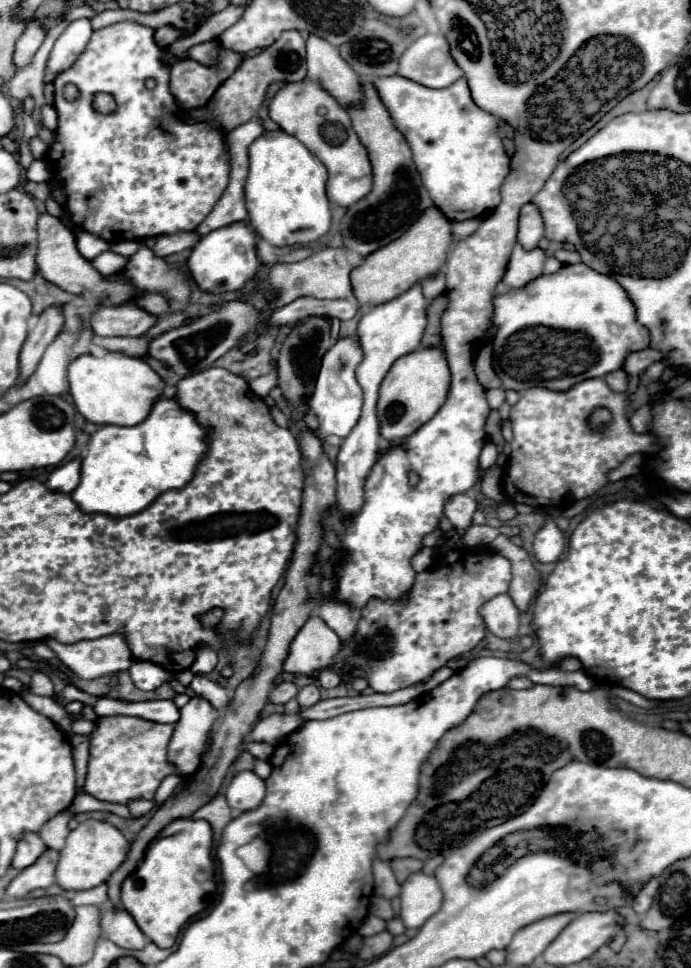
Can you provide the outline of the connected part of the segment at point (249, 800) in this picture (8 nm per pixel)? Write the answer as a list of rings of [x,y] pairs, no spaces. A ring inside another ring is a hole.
[[[251,770],[237,772],[227,788],[227,802],[233,810],[247,812],[257,808],[265,798],[265,780]]]

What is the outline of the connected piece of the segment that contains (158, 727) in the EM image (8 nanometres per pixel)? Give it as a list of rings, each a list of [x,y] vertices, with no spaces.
[[[131,716],[97,718],[97,732],[89,748],[89,768],[83,792],[105,802],[127,804],[135,798],[153,800],[161,780],[175,774],[167,762],[167,744],[173,736],[173,724],[157,724]]]

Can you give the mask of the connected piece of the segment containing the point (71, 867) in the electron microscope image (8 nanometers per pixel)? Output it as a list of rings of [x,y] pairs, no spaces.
[[[85,820],[67,836],[67,844],[61,850],[61,858],[55,872],[57,884],[63,890],[91,890],[103,884],[123,864],[127,852],[129,842],[113,824],[101,820]]]

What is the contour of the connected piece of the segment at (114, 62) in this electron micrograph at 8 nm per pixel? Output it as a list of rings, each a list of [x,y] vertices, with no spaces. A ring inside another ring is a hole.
[[[123,20],[123,22],[117,22],[113,26],[107,26],[103,30],[95,30],[93,32],[93,38],[91,42],[87,44],[85,52],[79,56],[79,60],[69,68],[65,70],[63,74],[59,74],[59,78],[55,80],[55,110],[57,110],[57,128],[55,128],[55,136],[53,136],[53,144],[49,146],[47,154],[43,156],[49,172],[51,172],[51,178],[53,182],[57,184],[57,190],[63,194],[63,212],[73,220],[75,226],[79,226],[81,230],[85,232],[91,232],[103,240],[107,240],[109,244],[113,242],[121,242],[121,240],[143,240],[143,238],[157,238],[157,236],[163,236],[163,234],[175,234],[175,232],[181,232],[181,230],[195,230],[203,218],[211,212],[211,208],[215,206],[215,202],[221,198],[227,182],[229,182],[229,150],[227,150],[227,142],[225,142],[225,134],[223,130],[219,130],[213,122],[205,120],[205,122],[183,122],[183,114],[181,112],[181,106],[177,104],[177,100],[173,98],[171,90],[169,90],[169,72],[171,72],[171,66],[165,64],[165,54],[167,50],[157,46],[155,42],[155,28],[151,26],[143,26],[143,24],[137,24],[133,20]],[[147,78],[153,78],[157,82],[157,86],[153,90],[147,90],[145,88],[145,80]],[[65,84],[75,84],[79,88],[79,96],[69,102],[63,98],[63,88]],[[99,92],[105,92],[105,94],[111,94],[117,102],[117,110],[115,114],[97,114],[97,110],[93,108],[93,98],[95,94]]]

